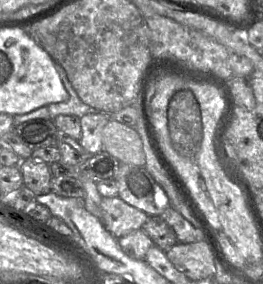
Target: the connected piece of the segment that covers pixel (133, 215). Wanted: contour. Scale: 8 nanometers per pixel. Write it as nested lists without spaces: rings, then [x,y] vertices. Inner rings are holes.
[[[118,196],[101,198],[101,220],[105,228],[117,239],[141,229],[148,215],[125,203]]]

